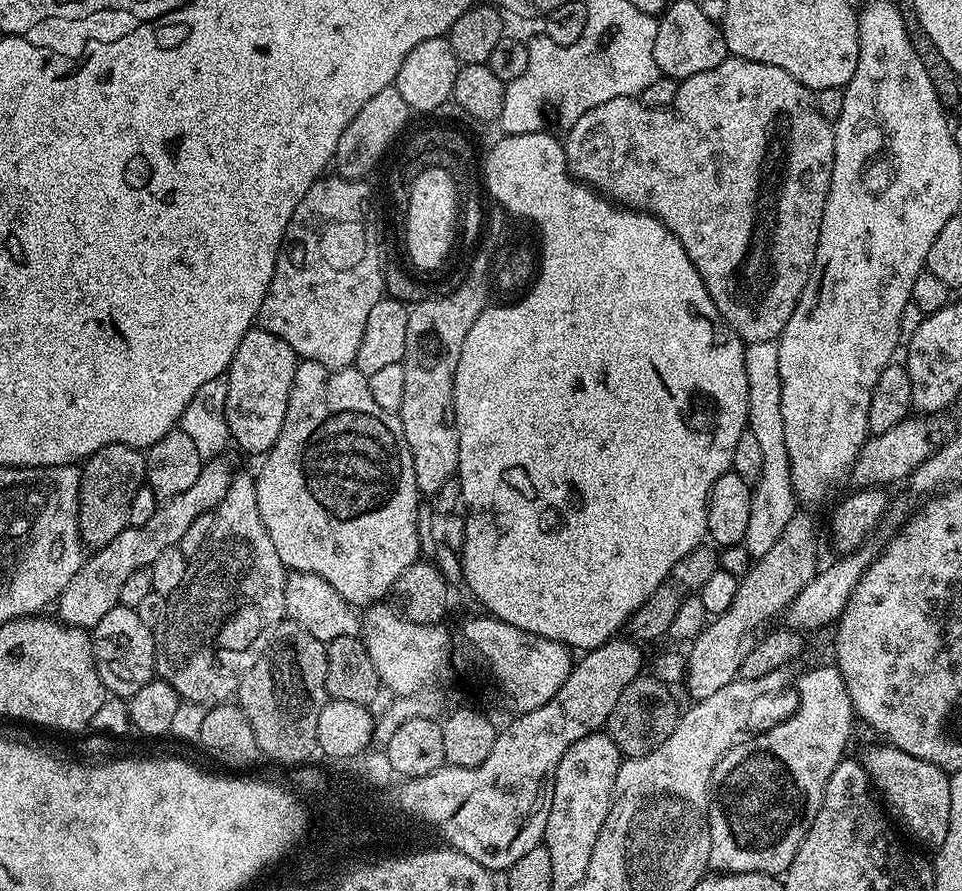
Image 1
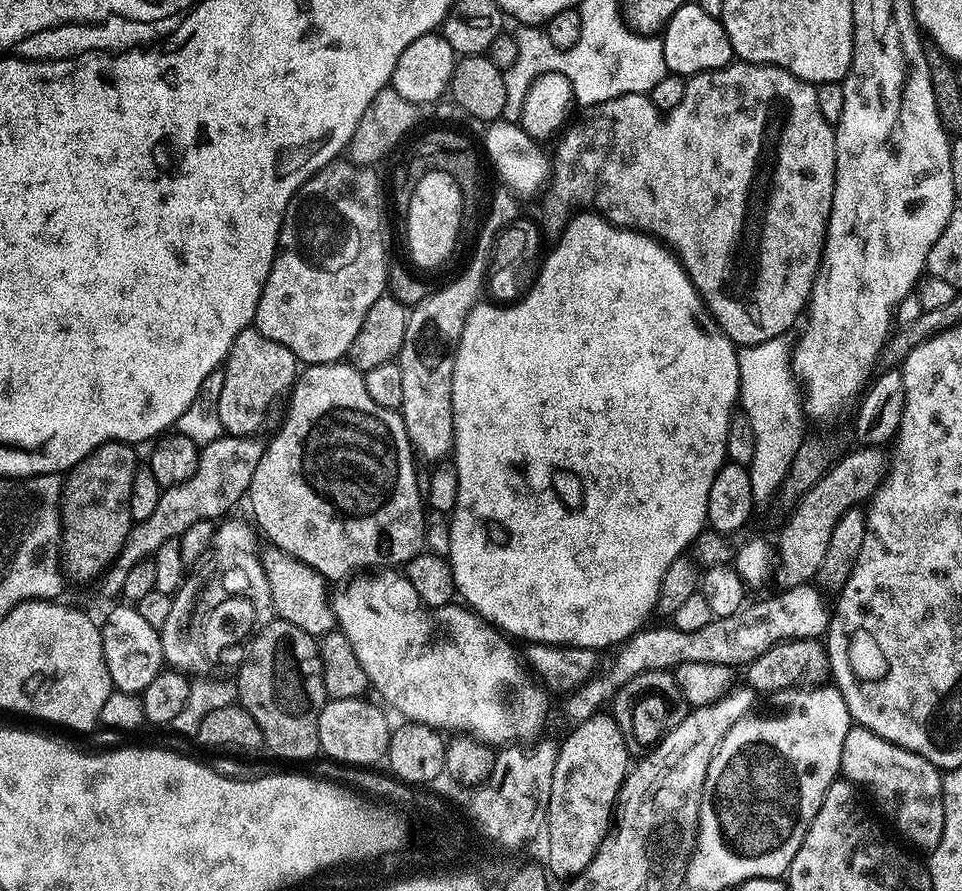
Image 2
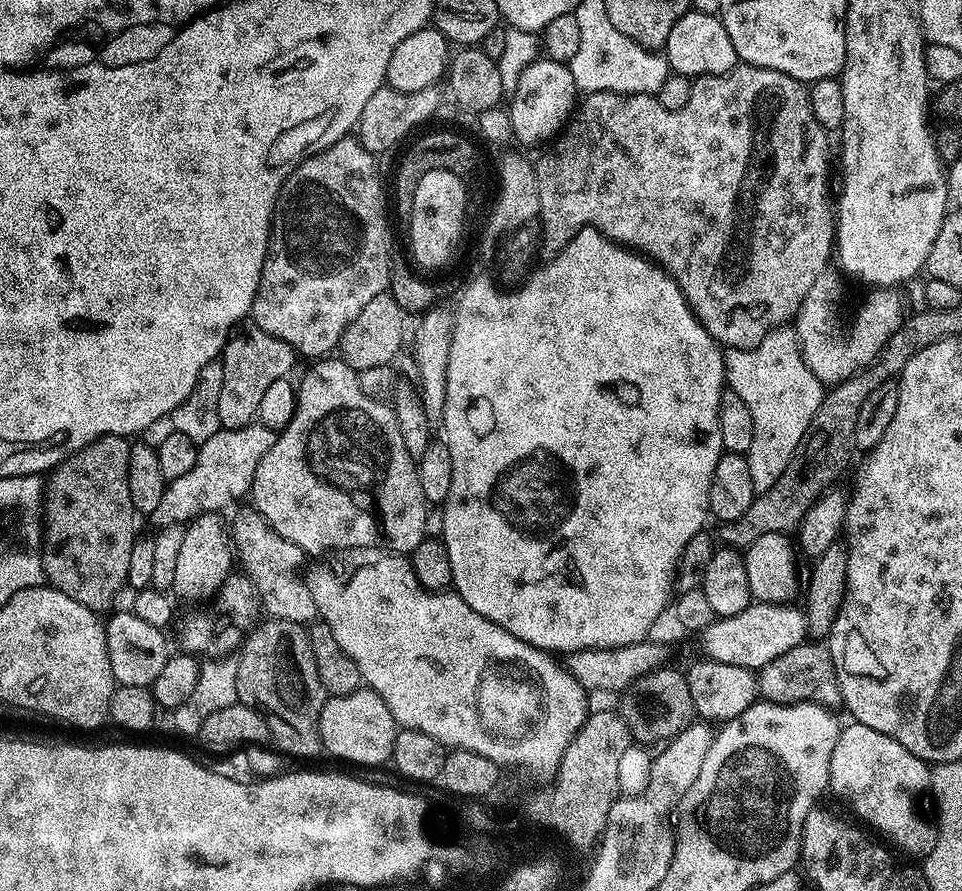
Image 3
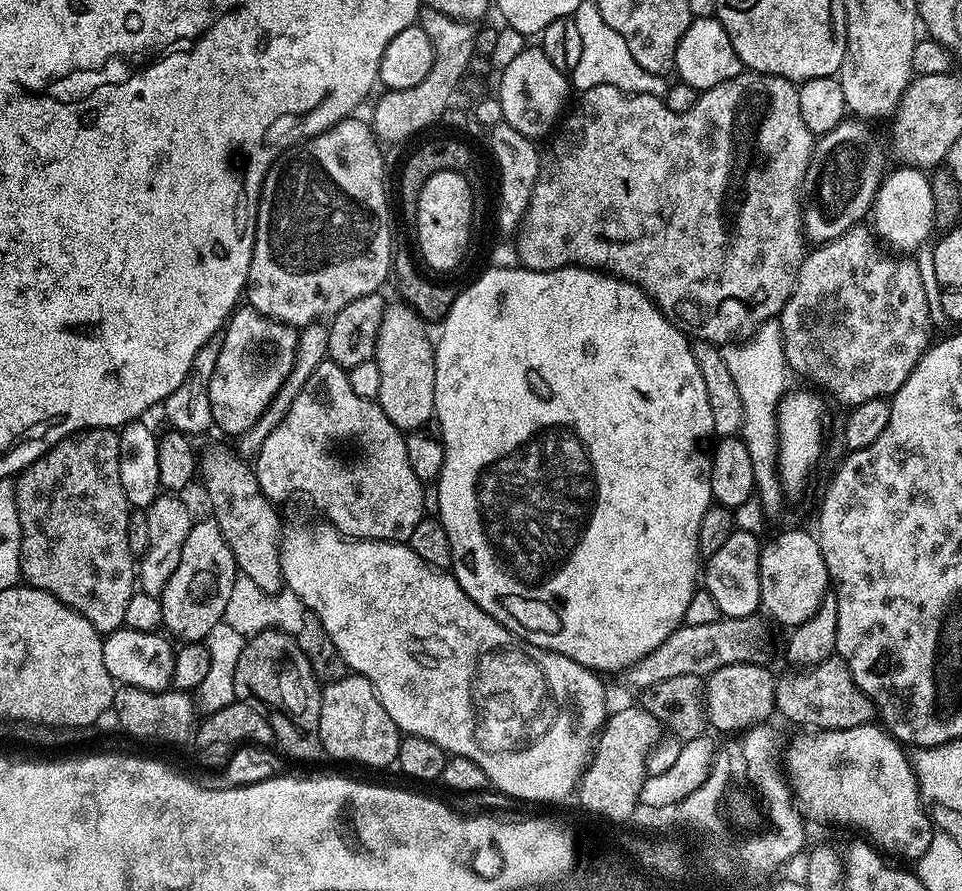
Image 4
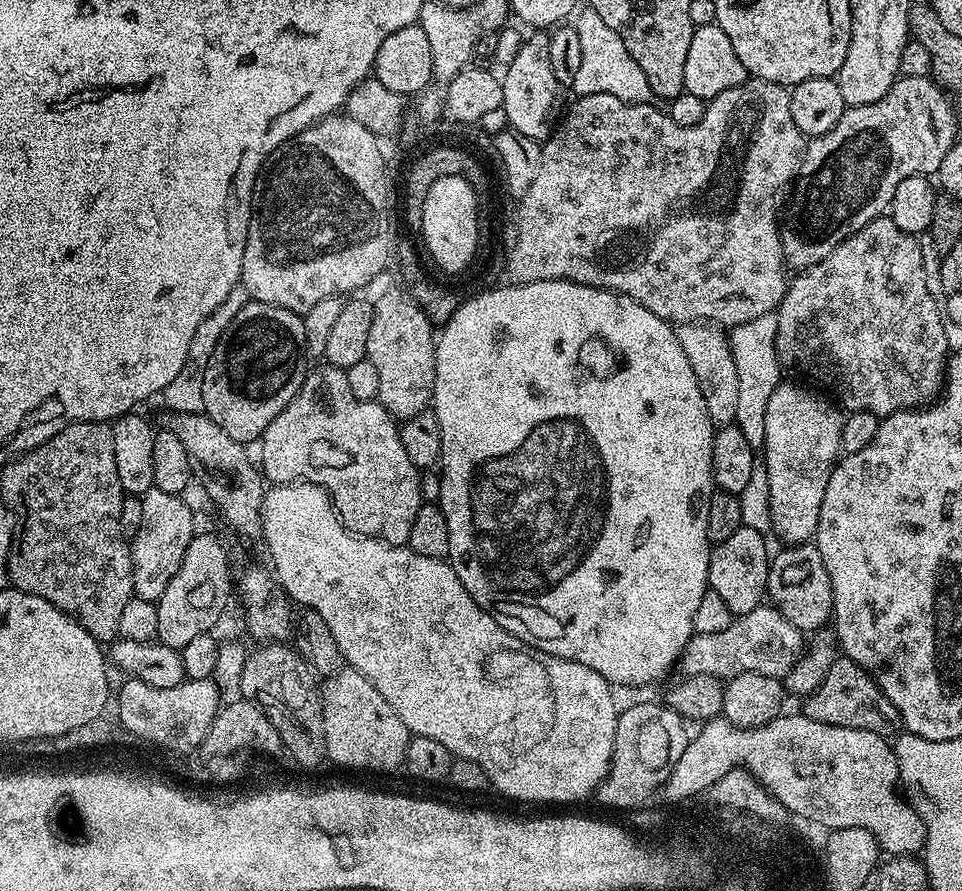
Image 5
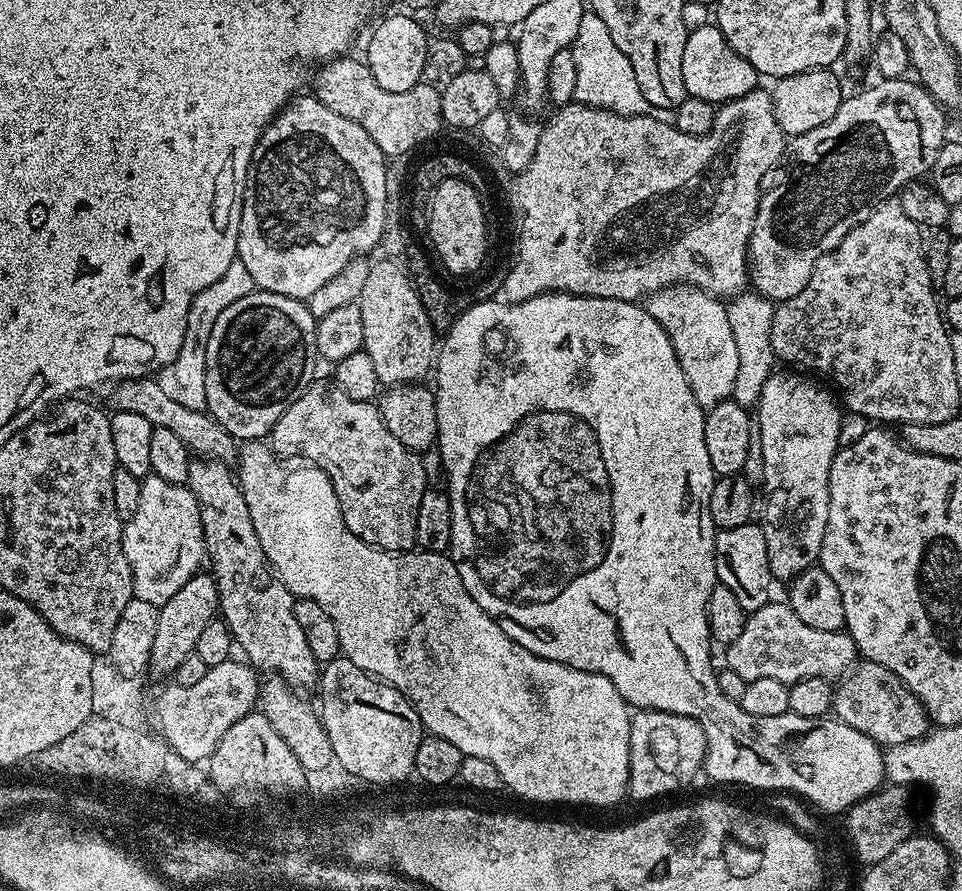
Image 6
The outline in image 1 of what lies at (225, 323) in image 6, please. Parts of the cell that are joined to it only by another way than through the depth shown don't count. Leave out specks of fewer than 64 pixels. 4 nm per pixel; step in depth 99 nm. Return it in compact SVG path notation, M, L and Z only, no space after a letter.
M254 326L244 335L226 373L226 426L233 445L237 444L244 452L267 454L278 442L286 422L297 363L294 349L266 329Z

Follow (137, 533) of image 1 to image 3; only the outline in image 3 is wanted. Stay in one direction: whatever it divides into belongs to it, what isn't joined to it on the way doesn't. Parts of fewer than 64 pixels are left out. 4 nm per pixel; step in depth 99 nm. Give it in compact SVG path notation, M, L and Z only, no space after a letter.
M253 422L241 428L221 428L214 438L202 441L197 447L193 468L182 474L182 478L165 483L162 502L158 502L158 510L150 513L150 520L156 526L184 524L207 512L223 513L227 504L234 503L239 496L247 497L252 490L258 462L266 458L266 450L274 446L278 435L277 429L260 423Z

